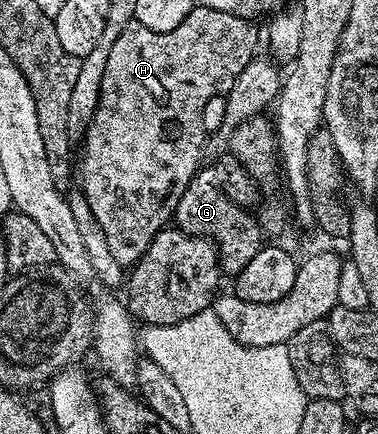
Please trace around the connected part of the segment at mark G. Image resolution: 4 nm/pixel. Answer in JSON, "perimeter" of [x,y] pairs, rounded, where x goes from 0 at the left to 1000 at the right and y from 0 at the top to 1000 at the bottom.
{"perimeter":[[[524,387],[505,412],[495,440],[484,440],[484,459],[474,459],[474,477],[463,493],[466,525],[519,546],[545,546],[569,571],[585,608],[585,627],[598,641],[624,643],[632,624],[685,588],[696,571],[690,516],[661,484],[632,477],[632,468],[611,468],[585,435],[585,401],[571,387]]]}

